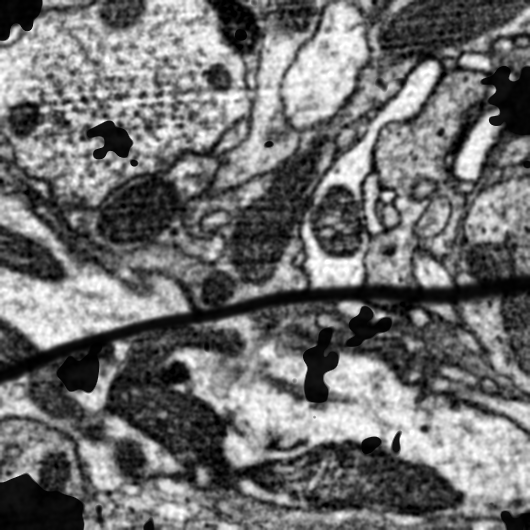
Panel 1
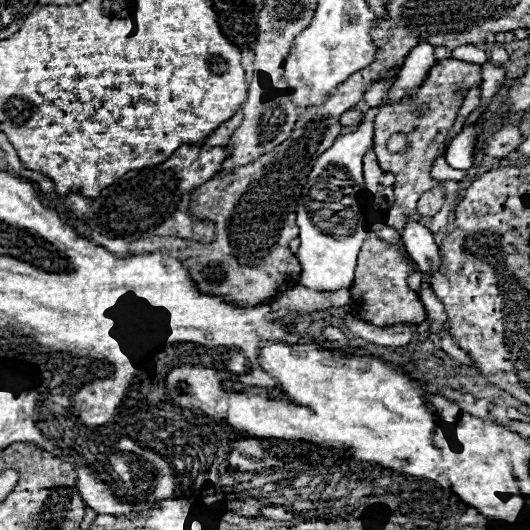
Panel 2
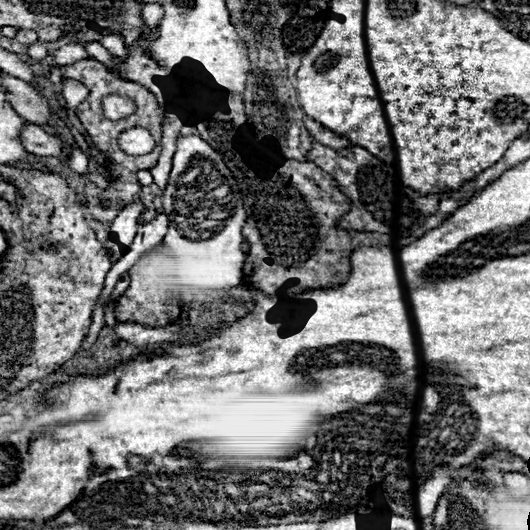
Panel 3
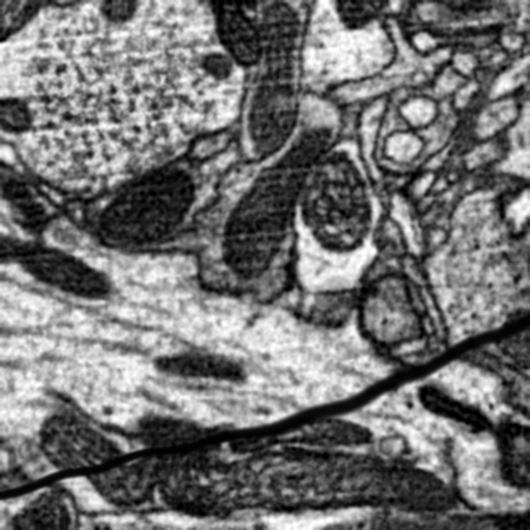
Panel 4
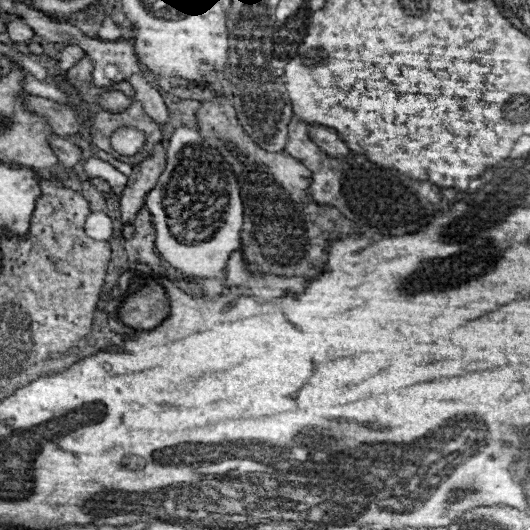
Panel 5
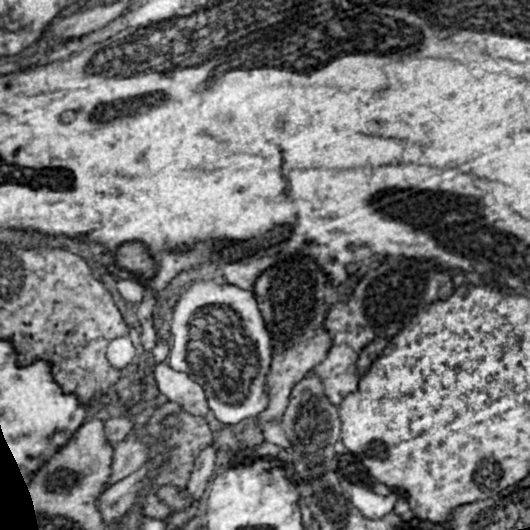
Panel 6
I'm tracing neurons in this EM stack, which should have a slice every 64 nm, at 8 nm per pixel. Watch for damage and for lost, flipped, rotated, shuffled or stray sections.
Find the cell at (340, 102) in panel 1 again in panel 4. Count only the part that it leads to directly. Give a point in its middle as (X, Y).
(346, 42)

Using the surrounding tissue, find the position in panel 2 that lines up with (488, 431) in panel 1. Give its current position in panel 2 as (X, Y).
(490, 445)

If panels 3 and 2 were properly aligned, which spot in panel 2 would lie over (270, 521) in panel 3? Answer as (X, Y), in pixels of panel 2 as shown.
(267, 521)

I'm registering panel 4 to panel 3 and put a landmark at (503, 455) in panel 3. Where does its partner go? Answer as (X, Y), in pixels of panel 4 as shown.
(18, 466)

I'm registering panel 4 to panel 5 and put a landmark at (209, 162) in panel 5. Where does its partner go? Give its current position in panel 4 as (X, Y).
(322, 167)

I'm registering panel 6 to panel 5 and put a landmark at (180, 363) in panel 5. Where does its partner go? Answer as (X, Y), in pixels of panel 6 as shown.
(155, 197)

